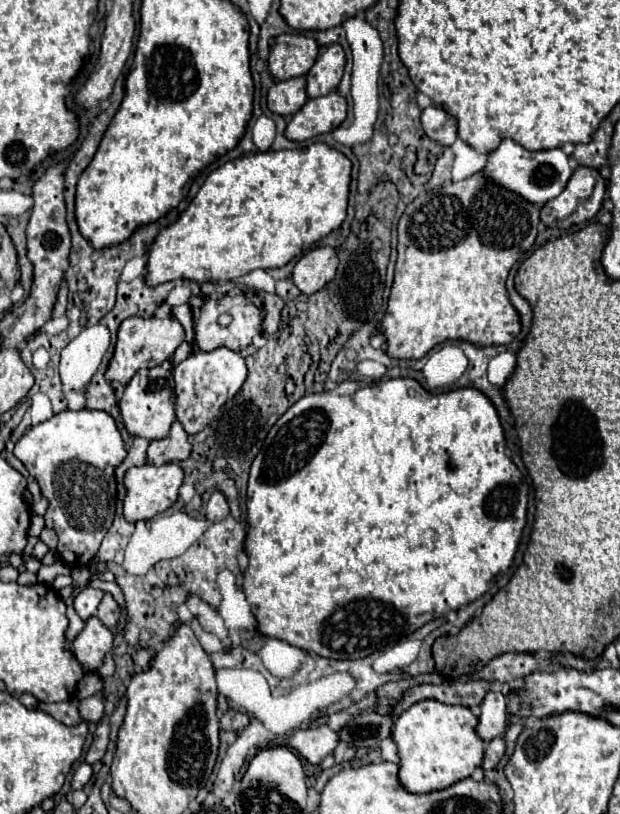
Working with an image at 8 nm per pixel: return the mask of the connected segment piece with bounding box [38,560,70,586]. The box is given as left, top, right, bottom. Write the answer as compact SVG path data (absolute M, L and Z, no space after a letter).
M58 560L56 564L52 564L52 566L40 566L40 570L38 570L38 582L40 584L44 584L44 586L52 586L52 582L54 582L54 578L56 576L60 576L60 574L68 574L70 572L70 568L62 562L62 560Z

